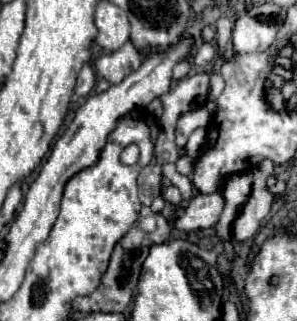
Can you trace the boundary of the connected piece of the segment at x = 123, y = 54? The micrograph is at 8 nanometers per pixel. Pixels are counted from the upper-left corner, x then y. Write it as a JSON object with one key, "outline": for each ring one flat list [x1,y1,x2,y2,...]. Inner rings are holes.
{"outline":[[127,41,119,51,115,53,107,53,107,55,101,55,95,63,97,67,97,73,101,77,105,77,111,85,117,85,121,83,129,73,137,71,141,65,141,57,137,53,137,49,133,47,131,41]]}

